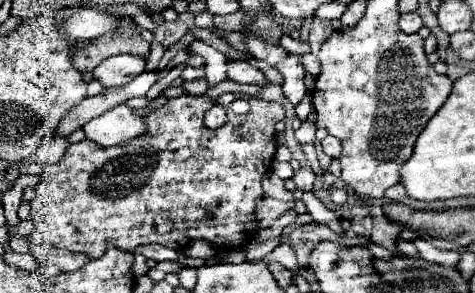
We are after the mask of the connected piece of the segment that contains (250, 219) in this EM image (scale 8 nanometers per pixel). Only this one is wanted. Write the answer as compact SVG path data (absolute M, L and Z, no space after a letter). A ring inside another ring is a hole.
M224 93L216 99L210 99L206 95L202 97L192 97L192 95L182 95L182 97L176 97L176 99L168 99L164 107L156 109L152 115L148 115L144 121L146 121L146 135L140 135L124 145L118 145L118 147L100 147L96 145L94 141L80 141L76 145L68 145L64 157L54 163L54 165L48 165L44 169L44 173L40 175L40 181L34 185L36 187L36 197L32 199L32 213L30 213L30 219L36 227L36 231L40 231L46 239L46 243L54 245L54 247L62 247L62 249L68 249L68 251L80 251L80 253L86 253L90 259L98 259L104 255L106 247L108 245L114 245L122 251L130 251L138 245L146 245L146 243L160 243L164 247L170 247L170 249L176 249L176 251L182 251L186 247L186 243L194 241L194 239L204 239L208 243L212 243L214 247L218 249L226 249L226 247L240 247L244 243L248 243L252 239L252 235L256 235L256 221L254 221L254 205L260 197L264 197L264 191L262 191L262 177L270 171L270 165L274 161L274 155L276 155L276 141L274 141L274 135L276 135L276 123L278 121L284 121L286 119L286 113L284 113L284 107L280 107L280 103L274 103L274 101L266 101L266 99L258 99L258 97L246 97L246 101L250 103L250 111L246 115L236 115L230 111L230 103L236 101L236 99L242 99L242 95L238 93ZM214 105L220 105L226 109L226 123L218 129L208 129L204 125L204 115L206 111L210 111ZM206 213L212 213L212 217L206 217Z

